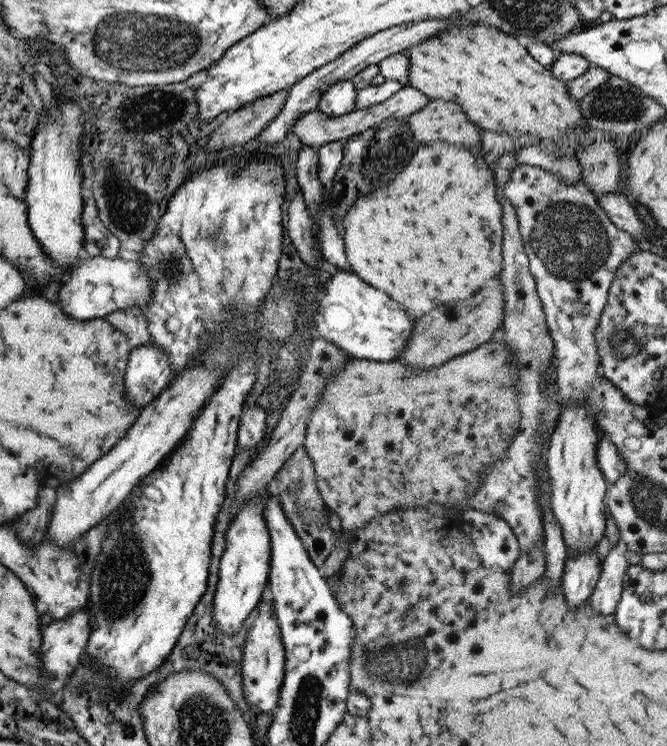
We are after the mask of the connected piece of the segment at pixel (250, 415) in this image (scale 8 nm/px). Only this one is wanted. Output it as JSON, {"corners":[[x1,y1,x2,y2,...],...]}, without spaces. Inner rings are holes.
{"corners":[[257,404,242,407,236,432,237,449,257,446,256,444,265,434,265,418,267,418,267,415,267,410]]}

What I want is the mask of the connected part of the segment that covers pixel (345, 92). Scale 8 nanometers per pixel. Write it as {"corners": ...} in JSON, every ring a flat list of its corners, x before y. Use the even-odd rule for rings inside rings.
{"corners":[[349,80,337,81,321,93,318,109,327,116,337,117,355,110,357,90]]}

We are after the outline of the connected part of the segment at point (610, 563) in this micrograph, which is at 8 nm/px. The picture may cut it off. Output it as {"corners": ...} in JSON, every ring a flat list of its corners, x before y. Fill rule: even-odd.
{"corners":[[617,540,601,564,601,571,588,601,596,616,611,617,615,610,621,594,621,579,628,567,625,553,627,546]]}

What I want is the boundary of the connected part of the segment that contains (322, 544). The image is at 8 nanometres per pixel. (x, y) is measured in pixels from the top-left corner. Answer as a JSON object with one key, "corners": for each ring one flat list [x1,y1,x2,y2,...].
{"corners":[[303,446,297,447,283,467,275,472,267,490,279,499,283,515,301,541,309,560,321,570,325,558,335,546,335,534,324,521,323,509,326,509,326,505,317,491,311,459,307,457]]}

